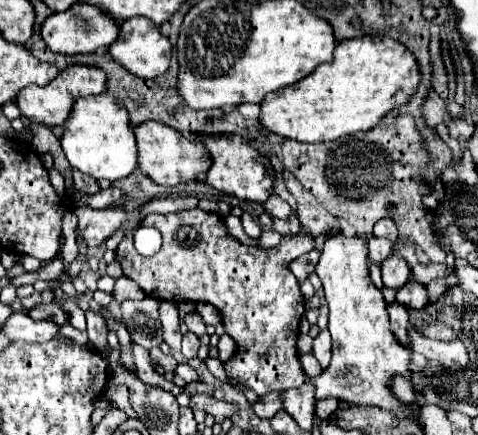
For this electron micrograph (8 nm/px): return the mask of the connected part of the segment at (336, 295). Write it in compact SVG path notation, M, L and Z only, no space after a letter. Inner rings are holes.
M341 232L325 238L321 258L317 264L317 276L323 284L325 300L329 304L329 332L333 338L333 360L323 374L313 378L317 388L315 398L337 398L349 404L373 404L397 412L399 418L413 416L389 390L393 374L411 378L409 356L389 330L387 304L381 290L377 290L369 278L367 242L359 236L345 236Z

